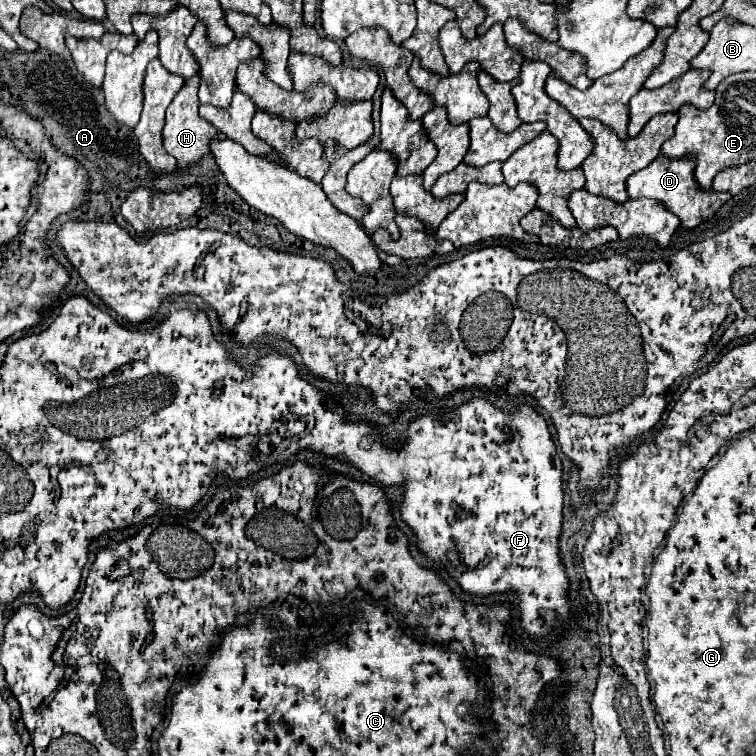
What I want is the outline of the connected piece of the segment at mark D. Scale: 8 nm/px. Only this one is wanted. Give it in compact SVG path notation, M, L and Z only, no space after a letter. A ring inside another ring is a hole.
M660 154L652 164L642 168L642 172L636 172L634 176L630 176L630 180L626 180L628 198L632 198L632 200L636 200L636 198L658 200L670 212L676 212L676 216L680 218L680 228L684 228L684 230L696 228L702 222L706 222L708 218L712 218L718 212L718 208L730 200L730 194L700 190L698 184L694 182L692 172L694 172L694 160L690 160L690 158L668 160Z

